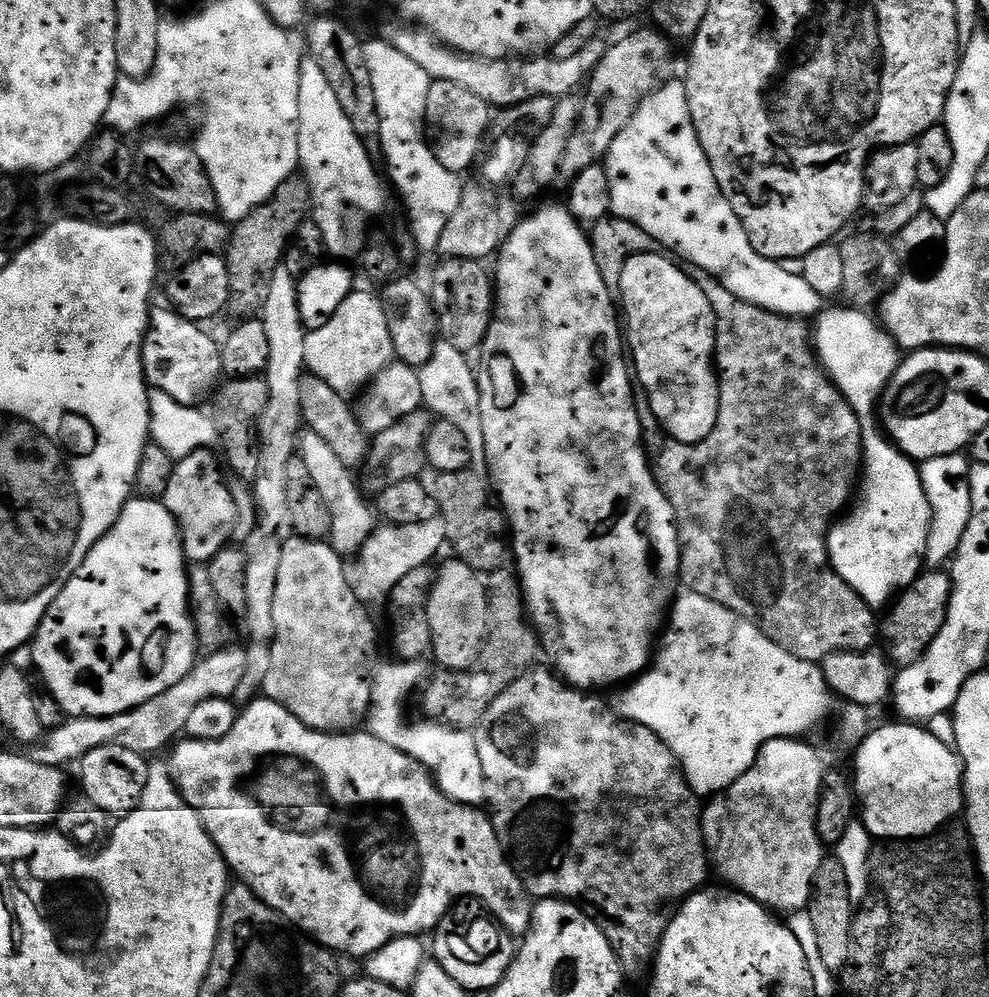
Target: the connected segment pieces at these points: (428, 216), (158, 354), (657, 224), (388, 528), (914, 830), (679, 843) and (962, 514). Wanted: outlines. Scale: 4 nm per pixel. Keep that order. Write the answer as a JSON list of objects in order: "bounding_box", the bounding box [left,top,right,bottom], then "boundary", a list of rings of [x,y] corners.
[{"bounding_box":[364,38,462,249],"boundary":[[[383,38],[368,40],[364,46],[366,66],[374,82],[374,98],[378,102],[380,115],[380,147],[382,157],[388,163],[392,184],[400,191],[404,204],[408,207],[410,231],[417,249],[439,249],[440,235],[450,222],[450,214],[458,210],[462,191],[461,177],[446,170],[438,158],[434,158],[432,146],[426,139],[424,115],[426,114],[426,94],[432,81],[428,79],[422,66],[410,62],[406,54],[394,50]]]},{"bounding_box":[144,307,224,406],"boundary":[[[153,307],[150,312],[148,334],[144,337],[144,378],[155,391],[170,394],[182,406],[203,405],[203,400],[217,391],[224,376],[220,344],[212,341],[197,321],[163,307]]]},{"bounding_box":[606,82,825,318],"boundary":[[[669,82],[663,84],[654,93],[654,98],[645,100],[643,105],[637,108],[631,122],[628,123],[628,128],[622,130],[622,134],[618,134],[618,138],[614,138],[614,142],[610,146],[606,157],[606,167],[608,169],[608,181],[610,182],[611,215],[622,218],[626,222],[634,222],[634,226],[642,226],[642,230],[646,230],[646,234],[650,234],[650,238],[654,238],[659,242],[661,249],[667,250],[672,254],[677,252],[682,258],[680,259],[681,261],[693,264],[710,274],[714,274],[714,278],[718,278],[718,282],[722,282],[722,286],[726,286],[726,290],[730,290],[730,294],[738,294],[738,298],[742,298],[754,306],[762,306],[762,310],[767,312],[773,312],[779,316],[795,316],[797,318],[809,318],[808,316],[812,316],[811,318],[816,318],[819,317],[821,312],[825,311],[825,297],[820,296],[814,290],[810,290],[810,282],[806,282],[804,275],[799,271],[791,272],[788,269],[791,267],[785,266],[783,263],[766,259],[762,254],[758,254],[758,250],[754,250],[754,246],[750,246],[750,238],[746,238],[746,230],[742,230],[742,222],[738,218],[738,214],[734,214],[730,202],[726,202],[726,198],[714,178],[714,170],[702,150],[702,142],[698,142],[698,134],[694,130],[694,122],[690,118],[688,99],[679,83]]]},{"bounding_box":[347,518,448,606],"boundary":[[[439,518],[418,522],[410,526],[402,526],[385,523],[377,527],[372,537],[355,553],[354,559],[347,565],[348,581],[358,597],[361,604],[373,606],[372,604],[383,605],[389,594],[414,570],[423,564],[431,565],[432,559],[440,552],[440,547],[448,544],[446,534],[446,522]]]},{"bounding_box":[854,722,964,841],"boundary":[[[916,722],[873,727],[856,752],[854,787],[858,812],[877,841],[915,840],[943,829],[964,802],[964,774],[959,755],[927,727]]]},{"bounding_box":[475,666,710,977],"boundary":[[[533,666],[523,672],[486,710],[482,722],[475,729],[476,749],[478,758],[482,762],[482,774],[486,786],[486,804],[492,807],[490,819],[496,837],[500,839],[500,847],[504,849],[511,865],[520,877],[521,885],[529,897],[537,901],[567,900],[575,904],[589,916],[606,934],[614,954],[620,959],[625,977],[647,977],[652,971],[656,958],[656,951],[660,948],[662,938],[668,929],[668,923],[675,916],[677,908],[695,892],[701,891],[708,880],[710,872],[710,853],[704,842],[704,826],[702,823],[702,800],[696,791],[688,784],[684,769],[680,767],[676,756],[646,726],[626,720],[611,703],[603,700],[603,695],[593,694],[588,690],[573,688],[565,682],[555,671],[547,667]]]},{"bounding_box":[919,454,972,565],"boundary":[[[964,454],[930,458],[919,465],[922,486],[926,490],[926,498],[930,502],[932,511],[932,525],[928,527],[926,557],[929,565],[947,565],[950,558],[955,557],[958,546],[962,542],[962,534],[966,534],[966,526],[970,522],[972,513],[970,482],[968,481],[969,467],[969,457]]]}]

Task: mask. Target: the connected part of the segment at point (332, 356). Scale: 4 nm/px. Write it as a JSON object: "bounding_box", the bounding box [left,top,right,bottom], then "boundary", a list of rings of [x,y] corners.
{"bounding_box":[304,290,393,394],"boundary":[[[354,290],[335,311],[332,319],[311,329],[306,338],[304,362],[307,371],[345,394],[367,389],[376,375],[393,360],[390,326],[383,301],[368,292]]]}

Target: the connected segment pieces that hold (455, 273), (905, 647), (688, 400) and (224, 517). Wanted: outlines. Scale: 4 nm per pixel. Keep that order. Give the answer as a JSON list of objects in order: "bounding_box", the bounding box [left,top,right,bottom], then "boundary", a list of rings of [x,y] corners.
[{"bounding_box":[430,258,494,354],"boundary":[[[447,258],[439,261],[441,264],[432,272],[432,288],[430,295],[432,304],[436,307],[436,315],[440,318],[440,336],[450,346],[472,354],[483,345],[486,334],[492,325],[494,315],[494,280],[484,269],[479,260],[463,260],[462,258]]]},{"bounding_box":[882,570,952,665],"boundary":[[[944,570],[928,571],[917,576],[915,582],[895,597],[894,603],[887,609],[888,617],[885,620],[883,617],[882,648],[893,665],[914,663],[928,649],[930,642],[934,642],[938,630],[942,630],[946,622],[948,603],[952,597],[952,577]]]},{"bounding_box":[618,252,720,444],"boundary":[[[647,252],[646,254],[632,255],[623,264],[622,274],[618,281],[618,287],[622,294],[622,314],[624,314],[624,326],[626,329],[626,342],[628,350],[632,359],[632,366],[634,374],[639,384],[639,387],[643,388],[647,392],[648,401],[650,402],[651,410],[655,416],[660,420],[664,431],[668,435],[674,437],[675,440],[682,442],[683,444],[697,444],[700,441],[704,441],[710,434],[711,430],[714,430],[714,426],[718,420],[718,406],[720,405],[720,380],[715,367],[715,351],[716,351],[716,315],[714,314],[713,304],[710,302],[706,294],[699,289],[698,284],[690,279],[685,274],[681,265],[677,266],[670,260],[671,257],[664,255],[663,253]]]},{"bounding_box":[162,448,240,565],"boundary":[[[199,448],[179,457],[173,463],[170,486],[166,486],[166,494],[162,498],[162,503],[166,510],[170,510],[178,526],[184,558],[189,565],[207,565],[214,554],[229,547],[231,540],[228,539],[231,538],[232,531],[236,528],[236,519],[240,516],[236,509],[236,496],[224,477],[225,465],[221,457],[216,457],[214,453],[212,448]]]}]

